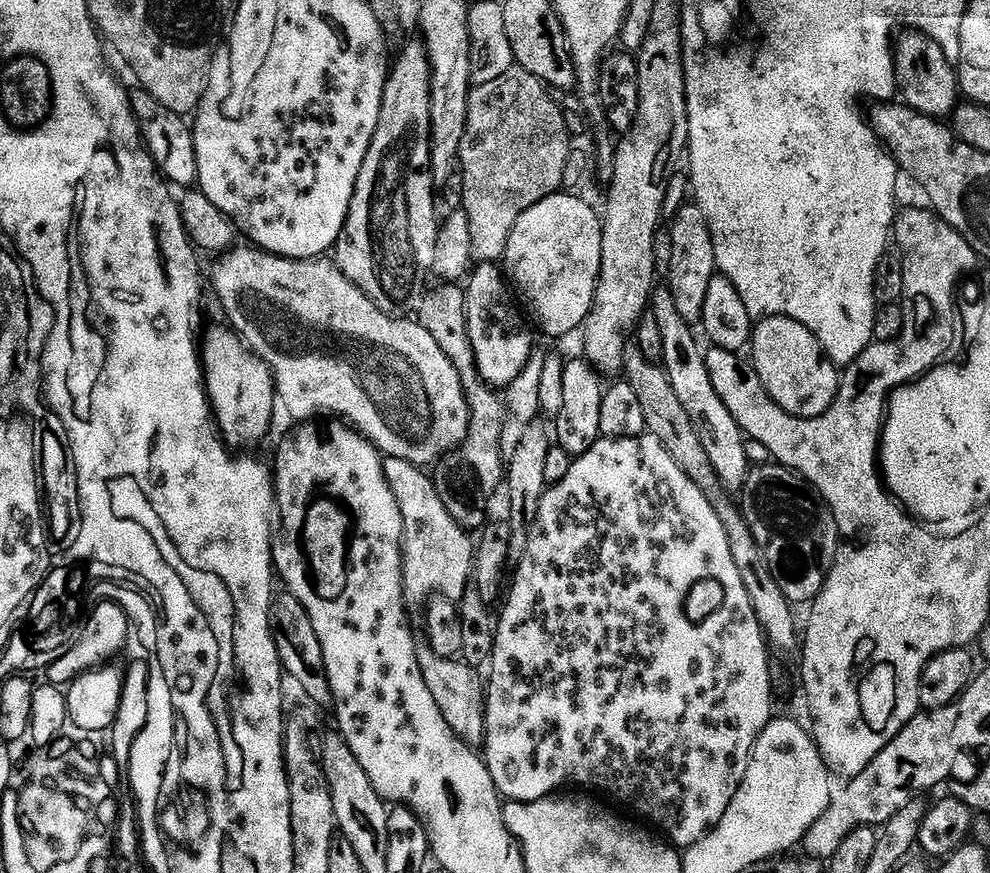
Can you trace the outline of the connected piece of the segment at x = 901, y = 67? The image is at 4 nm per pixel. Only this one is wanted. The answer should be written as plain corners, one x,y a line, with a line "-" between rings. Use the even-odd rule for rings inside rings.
904,30
895,37
894,51
892,54
892,65
896,67
896,90
899,99
907,104
909,108
918,106
918,112
926,110
926,116
933,118
946,118
946,110
954,110
958,103
958,74
950,64
942,64
942,60
932,60
928,56
932,50
928,50
926,42
932,39
925,32
915,30

